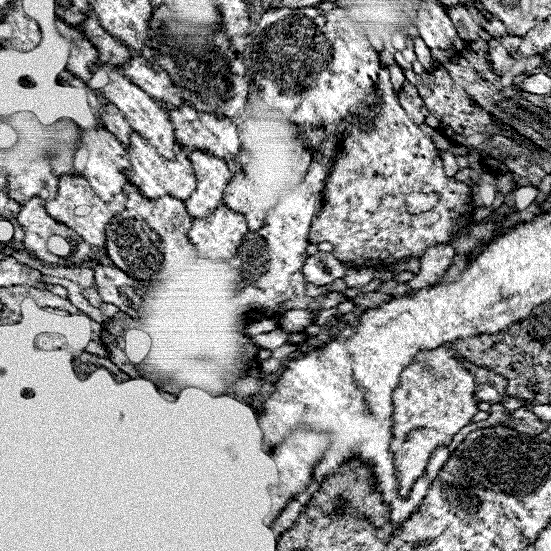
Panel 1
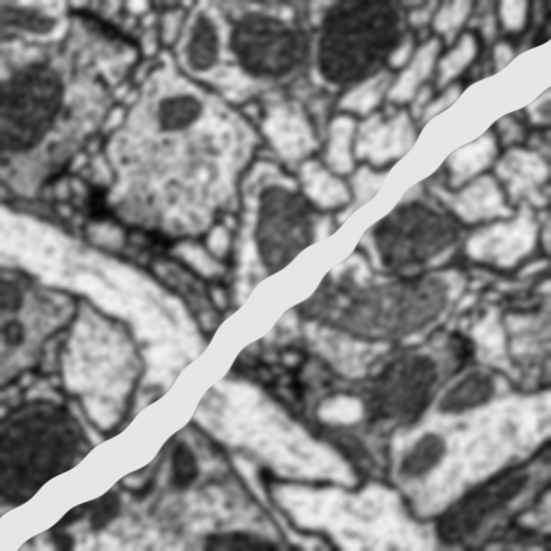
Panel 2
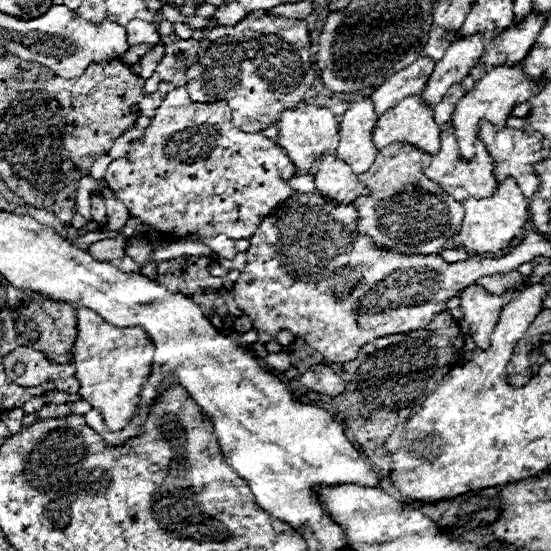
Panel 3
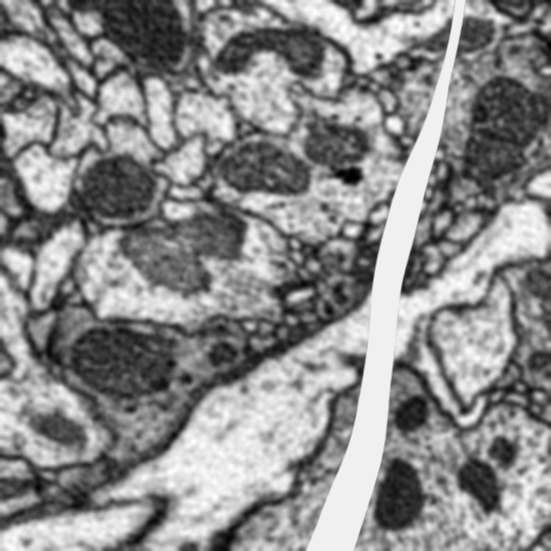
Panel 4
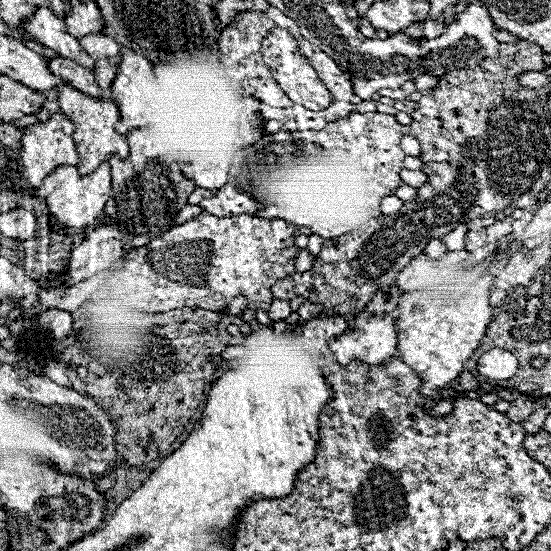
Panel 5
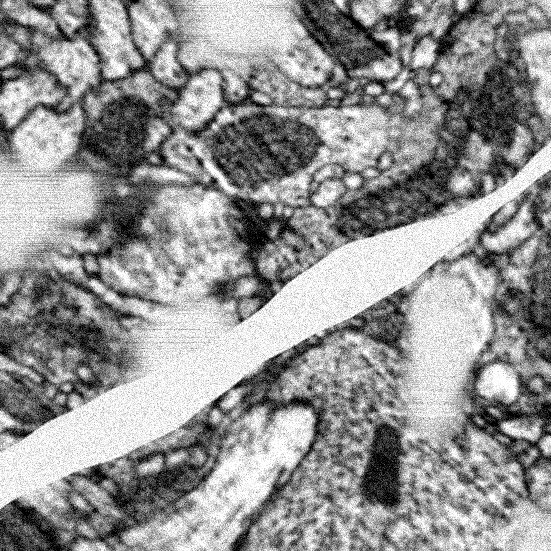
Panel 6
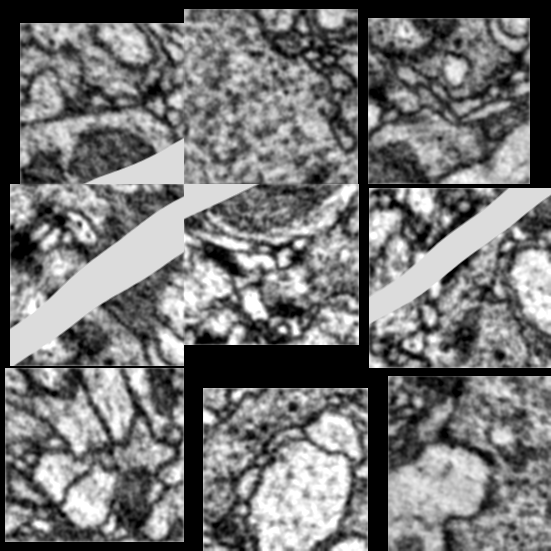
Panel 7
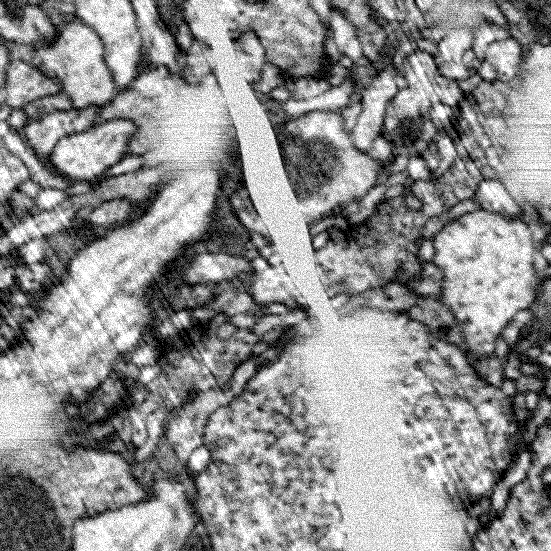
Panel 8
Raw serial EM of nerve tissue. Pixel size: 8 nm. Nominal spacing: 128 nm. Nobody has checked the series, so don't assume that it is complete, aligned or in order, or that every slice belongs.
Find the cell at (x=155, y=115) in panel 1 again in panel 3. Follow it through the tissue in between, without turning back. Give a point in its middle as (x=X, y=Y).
(x=461, y=54)

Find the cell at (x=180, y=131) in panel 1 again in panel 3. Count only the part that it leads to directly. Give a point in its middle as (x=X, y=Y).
(x=408, y=82)

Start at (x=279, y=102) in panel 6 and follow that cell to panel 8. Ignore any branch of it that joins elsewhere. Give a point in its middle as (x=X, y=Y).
(x=294, y=35)

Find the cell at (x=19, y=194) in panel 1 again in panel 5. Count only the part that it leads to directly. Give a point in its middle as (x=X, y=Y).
(x=43, y=148)

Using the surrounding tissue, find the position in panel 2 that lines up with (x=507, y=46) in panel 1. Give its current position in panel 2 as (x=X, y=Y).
(x=42, y=1)

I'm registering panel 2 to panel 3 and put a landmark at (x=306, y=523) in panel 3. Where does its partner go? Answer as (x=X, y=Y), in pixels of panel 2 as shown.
(x=325, y=542)

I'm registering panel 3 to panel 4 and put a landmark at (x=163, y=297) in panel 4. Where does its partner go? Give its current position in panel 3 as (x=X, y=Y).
(x=368, y=312)

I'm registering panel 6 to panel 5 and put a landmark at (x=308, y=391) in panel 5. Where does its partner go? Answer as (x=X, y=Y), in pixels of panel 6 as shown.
(x=321, y=398)

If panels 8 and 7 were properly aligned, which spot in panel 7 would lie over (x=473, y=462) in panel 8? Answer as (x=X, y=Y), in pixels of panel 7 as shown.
(x=261, y=144)

